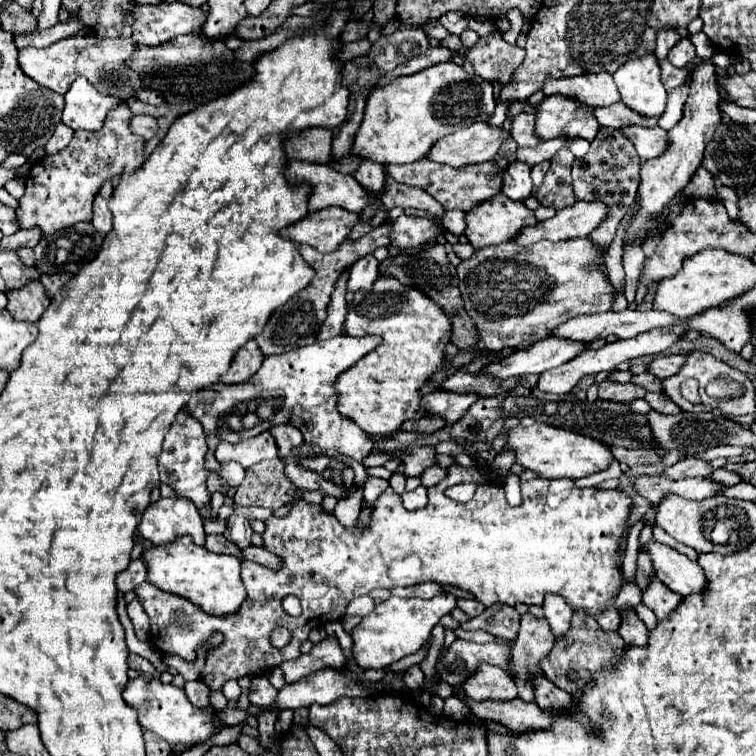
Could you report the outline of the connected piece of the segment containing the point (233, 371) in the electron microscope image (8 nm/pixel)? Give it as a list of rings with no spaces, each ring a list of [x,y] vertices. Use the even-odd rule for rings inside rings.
[[[250,340],[236,352],[236,356],[230,364],[230,370],[220,380],[226,384],[246,382],[248,378],[252,378],[258,372],[262,360],[264,360],[264,354],[258,350],[256,340]]]

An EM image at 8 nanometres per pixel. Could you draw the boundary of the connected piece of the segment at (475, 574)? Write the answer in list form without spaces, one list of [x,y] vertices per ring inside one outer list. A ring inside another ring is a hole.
[[[452,464],[448,468],[448,474],[442,482],[428,488],[428,506],[422,510],[408,512],[402,506],[400,494],[396,494],[392,488],[386,488],[382,496],[378,498],[374,512],[372,512],[372,526],[368,530],[358,528],[344,528],[338,524],[332,512],[322,510],[322,506],[308,504],[304,500],[298,500],[290,514],[284,518],[268,518],[266,530],[262,534],[264,546],[278,554],[284,560],[282,570],[270,570],[264,566],[258,566],[254,562],[242,562],[242,582],[246,586],[246,602],[234,616],[210,616],[198,606],[194,606],[186,598],[178,598],[176,594],[158,590],[156,586],[150,586],[150,582],[142,582],[138,586],[136,596],[142,602],[144,612],[150,616],[150,632],[156,640],[152,640],[154,648],[162,654],[176,654],[188,662],[196,660],[194,646],[204,642],[214,630],[220,630],[226,640],[220,648],[210,652],[204,670],[202,670],[202,682],[210,690],[222,690],[226,680],[238,680],[248,674],[262,674],[268,668],[280,666],[284,660],[294,660],[300,656],[300,644],[308,638],[308,632],[314,626],[320,626],[324,622],[324,598],[326,598],[326,622],[338,620],[344,616],[346,606],[352,602],[352,598],[364,596],[374,588],[394,588],[394,586],[414,586],[422,582],[438,582],[456,586],[460,590],[468,590],[476,596],[478,602],[484,606],[494,604],[508,604],[514,606],[518,602],[524,602],[528,606],[542,606],[546,594],[560,594],[572,610],[594,610],[594,608],[606,608],[610,600],[616,598],[622,584],[626,582],[622,576],[620,566],[620,554],[618,548],[622,540],[626,538],[628,530],[628,518],[632,512],[632,498],[620,490],[598,490],[594,486],[578,488],[574,480],[562,478],[550,480],[538,478],[532,470],[526,470],[520,474],[522,504],[518,508],[510,508],[504,498],[504,488],[500,484],[482,484],[482,470],[480,468],[466,468],[460,464]],[[460,482],[476,482],[476,494],[470,502],[460,504],[450,500],[444,492],[446,488],[460,484]],[[294,594],[298,596],[302,608],[304,608],[304,624],[292,626],[292,616],[282,608],[282,598]],[[278,628],[290,628],[292,640],[282,650],[270,644],[272,632]]]

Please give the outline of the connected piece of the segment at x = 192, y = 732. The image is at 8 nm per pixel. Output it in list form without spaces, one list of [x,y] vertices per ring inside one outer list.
[[[158,678],[128,680],[122,696],[124,696],[126,704],[138,712],[138,724],[144,730],[150,730],[156,736],[164,738],[170,746],[190,746],[190,744],[206,742],[224,728],[222,722],[218,722],[216,708],[212,708],[212,706],[202,708],[202,710],[194,708],[182,688],[178,688],[174,684],[162,684]]]

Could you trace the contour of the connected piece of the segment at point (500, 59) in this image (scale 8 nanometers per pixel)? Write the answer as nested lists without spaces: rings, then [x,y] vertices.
[[[496,28],[492,34],[480,36],[480,40],[468,50],[466,58],[472,62],[478,76],[506,86],[514,74],[514,68],[524,60],[524,48],[518,44],[508,44],[502,38],[502,30]]]

